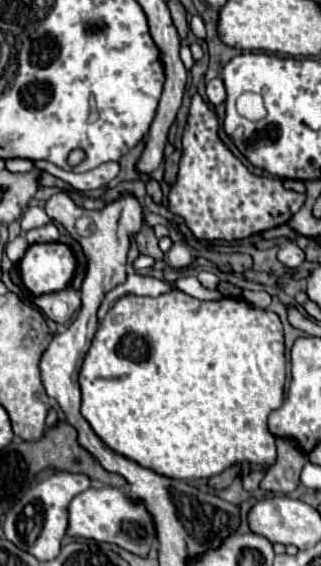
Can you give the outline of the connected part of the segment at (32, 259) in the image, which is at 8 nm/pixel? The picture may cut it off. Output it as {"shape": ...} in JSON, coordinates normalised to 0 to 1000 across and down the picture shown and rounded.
{"shape":[[[100,429],[62,458],[75,507],[100,521],[174,518],[218,504],[237,479],[231,443],[199,429]]]}

